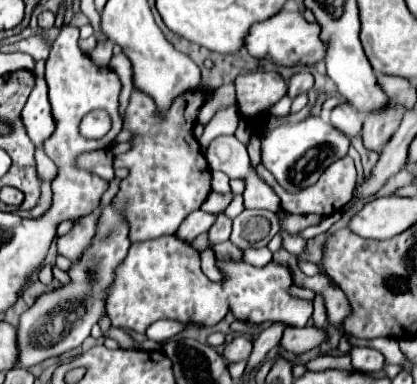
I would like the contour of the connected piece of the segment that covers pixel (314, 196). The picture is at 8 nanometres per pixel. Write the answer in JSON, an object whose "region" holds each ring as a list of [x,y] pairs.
{"region":[[[346,155],[344,159],[338,159],[336,163],[332,163],[328,169],[326,169],[326,175],[322,175],[318,179],[318,183],[314,183],[312,187],[306,187],[302,191],[296,191],[296,193],[290,193],[290,191],[284,191],[278,183],[276,183],[276,177],[264,167],[264,165],[258,165],[256,167],[258,175],[276,189],[278,197],[282,199],[282,211],[286,213],[292,213],[292,215],[308,215],[308,213],[314,213],[314,215],[320,215],[320,217],[328,217],[336,211],[342,211],[342,207],[352,199],[352,189],[354,189],[354,183],[356,183],[356,169],[354,169],[354,163],[352,159]]]}

